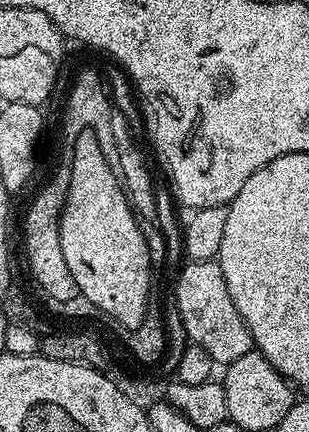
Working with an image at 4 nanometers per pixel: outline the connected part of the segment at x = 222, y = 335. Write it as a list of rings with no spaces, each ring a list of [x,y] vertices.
[[[218,260],[213,261],[187,261],[184,269],[180,271],[175,281],[175,309],[179,312],[179,321],[187,332],[186,340],[192,345],[202,349],[214,359],[216,366],[226,367],[232,365],[241,355],[252,352],[249,327],[245,327],[245,319],[233,307],[233,298],[229,296],[229,287],[225,287],[225,275],[221,271]]]

